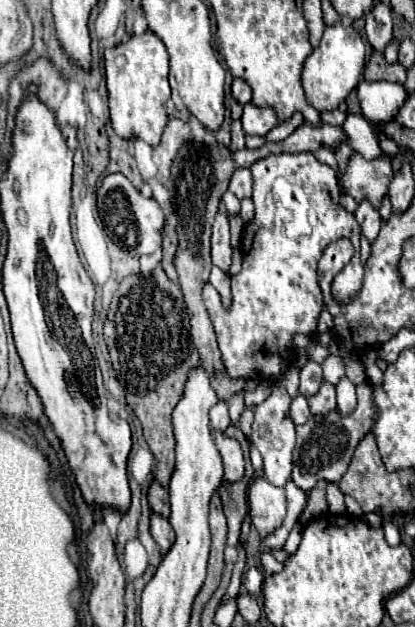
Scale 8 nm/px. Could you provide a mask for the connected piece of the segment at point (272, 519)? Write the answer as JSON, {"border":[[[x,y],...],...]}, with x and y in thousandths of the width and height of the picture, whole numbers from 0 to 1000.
{"border":[[[614,762],[595,785],[605,836],[629,855],[672,842],[687,829],[687,781],[648,772],[639,762]]]}

